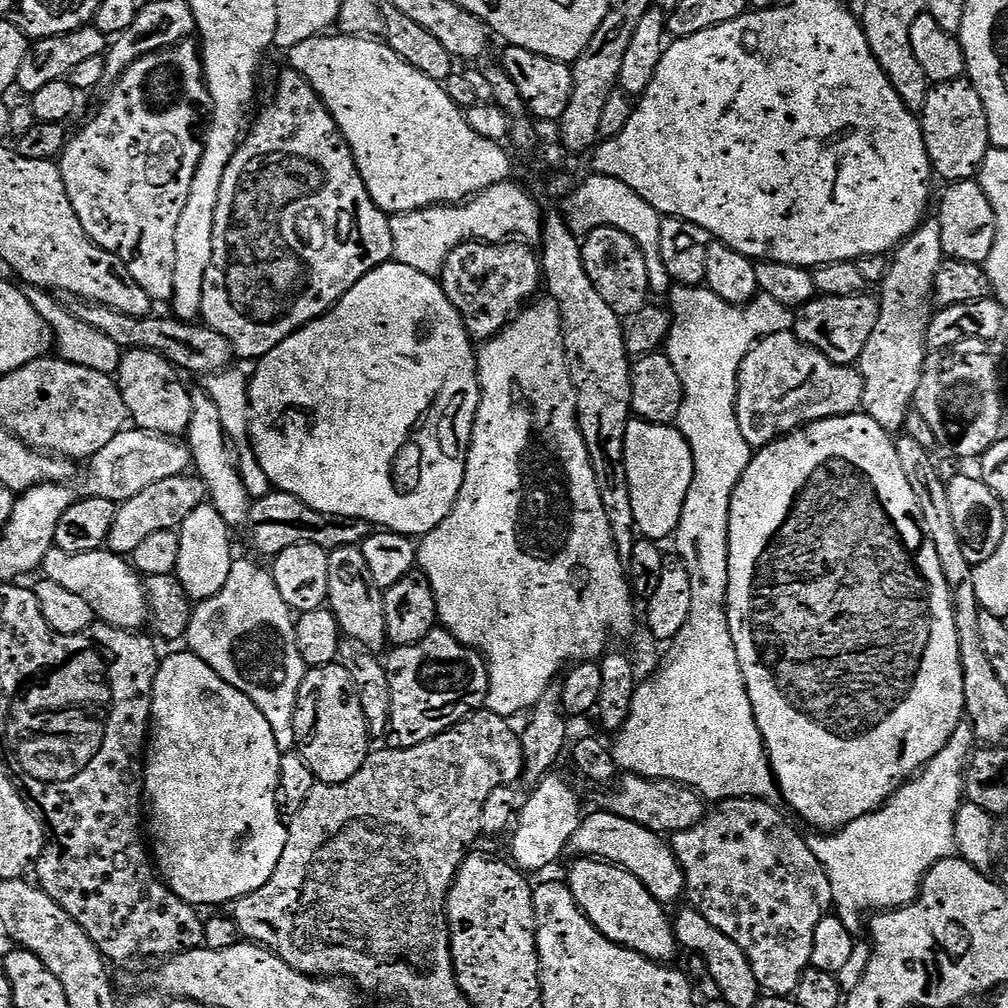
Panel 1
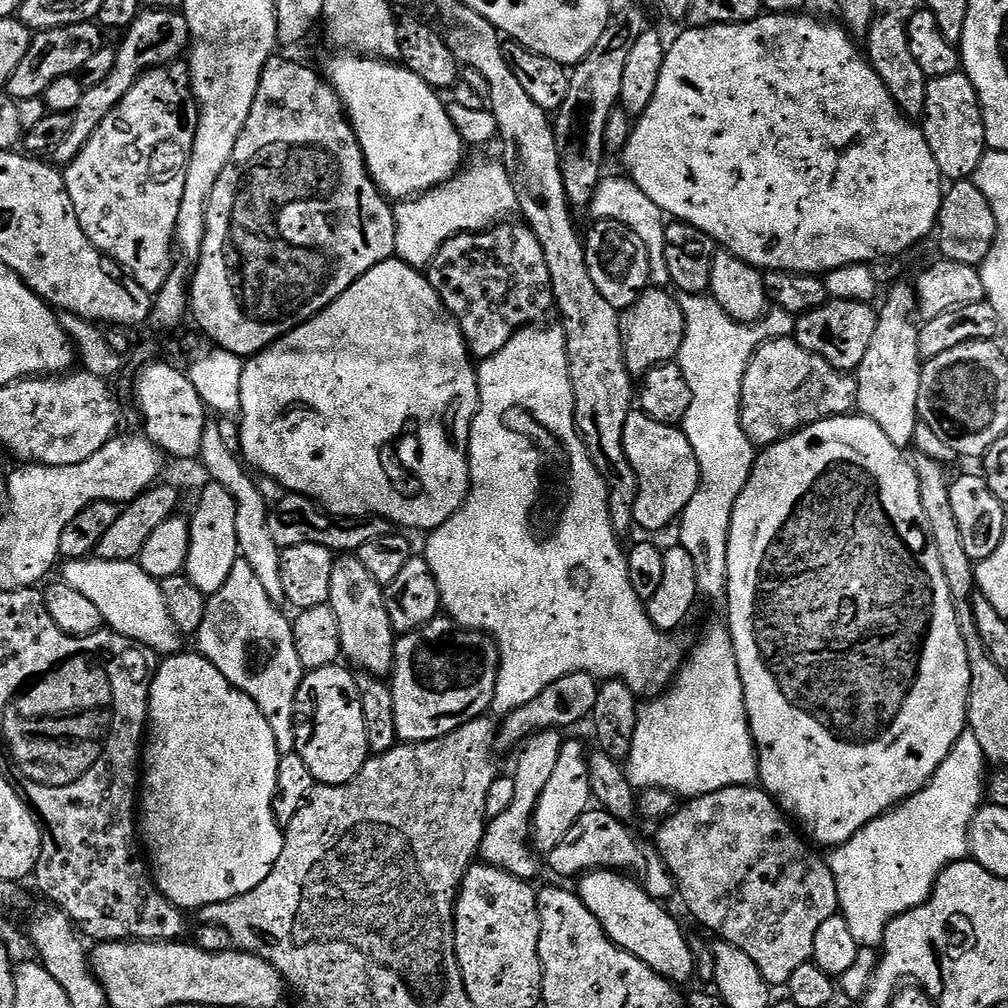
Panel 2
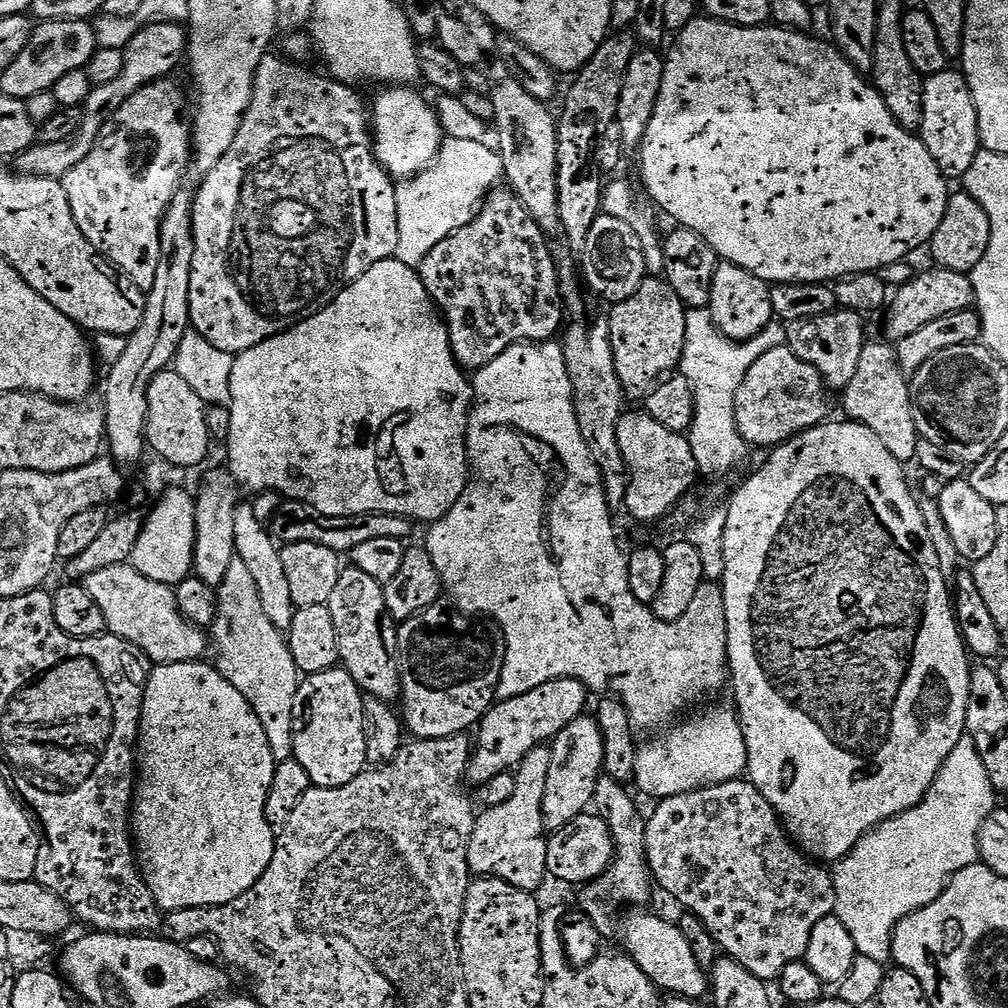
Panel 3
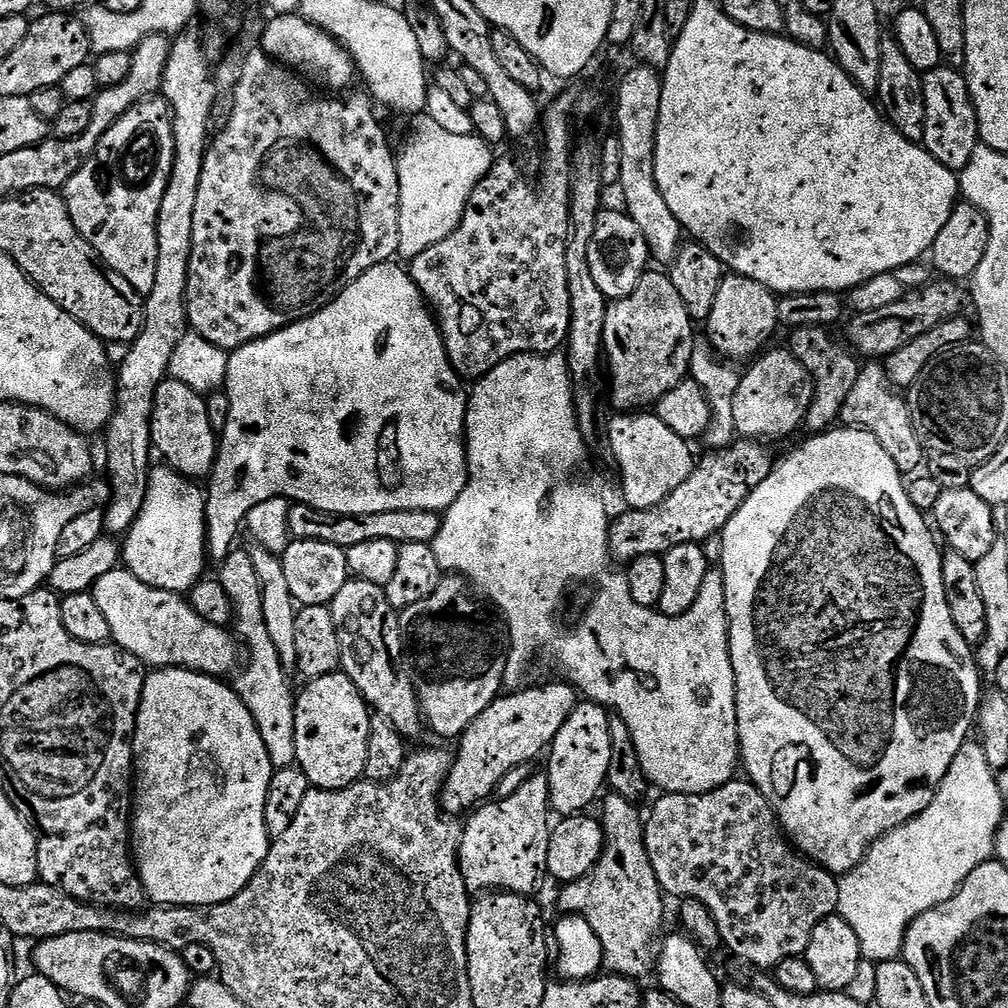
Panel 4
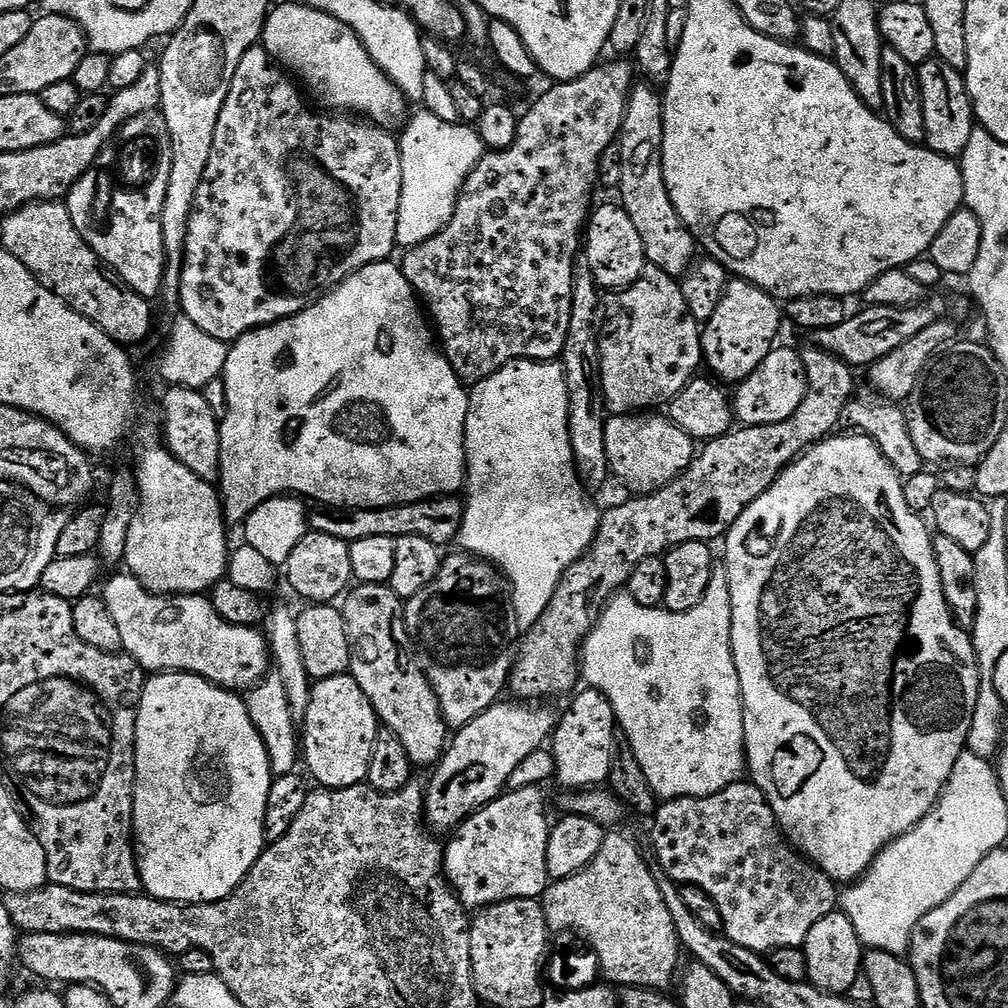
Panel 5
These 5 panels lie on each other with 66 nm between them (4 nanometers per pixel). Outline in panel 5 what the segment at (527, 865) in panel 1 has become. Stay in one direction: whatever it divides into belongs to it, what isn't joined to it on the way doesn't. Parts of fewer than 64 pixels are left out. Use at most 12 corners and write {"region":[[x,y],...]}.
{"region":[[597,688],[571,697],[550,737],[564,790],[607,785],[618,725]]}

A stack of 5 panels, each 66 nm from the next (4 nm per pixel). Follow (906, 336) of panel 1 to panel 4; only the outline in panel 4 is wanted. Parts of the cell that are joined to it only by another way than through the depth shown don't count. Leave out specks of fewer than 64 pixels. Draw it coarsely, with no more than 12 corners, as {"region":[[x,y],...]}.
{"region":[[883,363],[861,367],[840,411],[902,474],[926,449]]}

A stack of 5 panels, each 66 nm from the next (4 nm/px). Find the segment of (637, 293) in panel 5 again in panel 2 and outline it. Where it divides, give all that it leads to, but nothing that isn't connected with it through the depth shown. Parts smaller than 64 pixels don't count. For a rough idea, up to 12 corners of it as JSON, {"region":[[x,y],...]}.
{"region":[[649,287],[623,313],[624,361],[633,377],[675,361],[684,312]]}

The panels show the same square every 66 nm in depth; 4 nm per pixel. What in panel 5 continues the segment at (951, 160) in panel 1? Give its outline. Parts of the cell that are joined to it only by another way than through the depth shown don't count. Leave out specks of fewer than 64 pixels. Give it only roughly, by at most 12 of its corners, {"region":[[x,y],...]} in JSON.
{"region":[[919,65],[924,144],[959,158],[974,127],[961,71]]}

